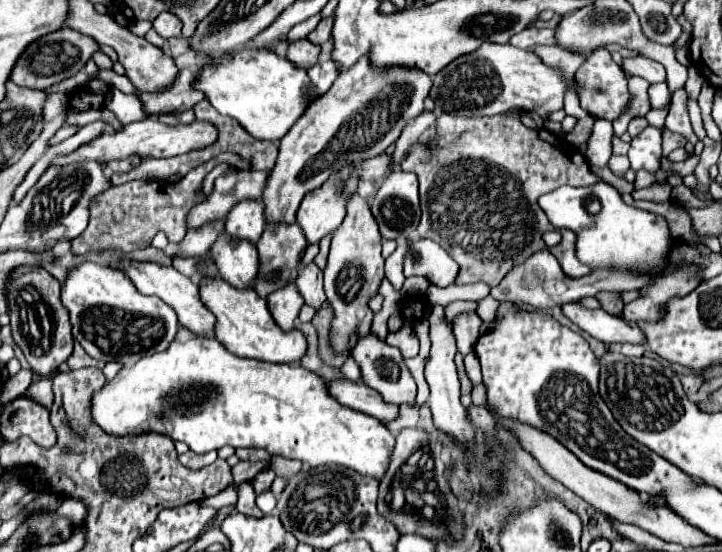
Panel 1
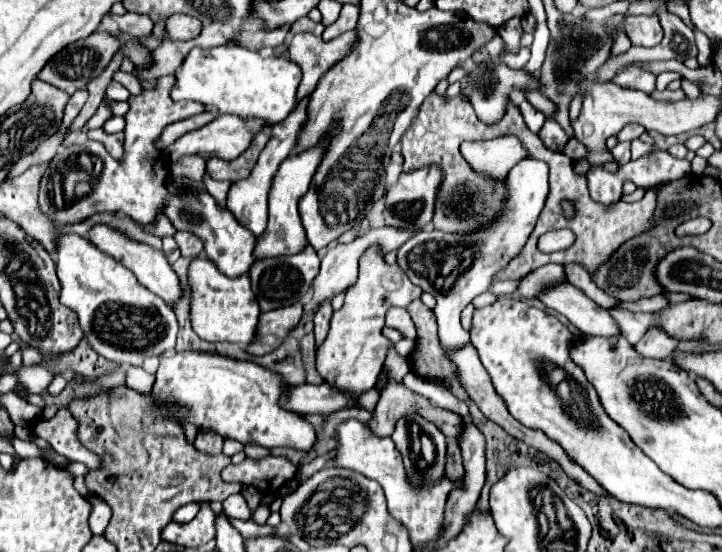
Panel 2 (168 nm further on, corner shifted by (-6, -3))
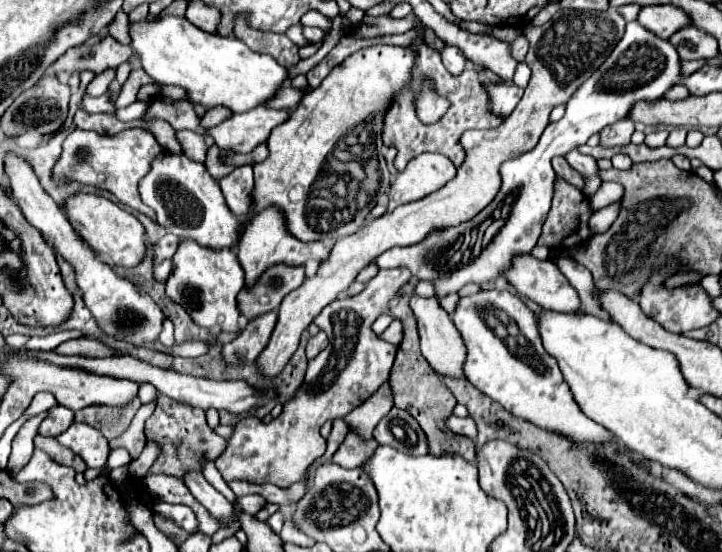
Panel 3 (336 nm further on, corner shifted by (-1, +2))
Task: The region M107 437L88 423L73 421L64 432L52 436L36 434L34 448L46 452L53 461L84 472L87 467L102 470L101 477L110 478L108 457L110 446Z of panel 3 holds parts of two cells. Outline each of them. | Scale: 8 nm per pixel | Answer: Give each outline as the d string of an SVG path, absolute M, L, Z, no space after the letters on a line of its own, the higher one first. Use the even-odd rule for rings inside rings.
M73 421L64 432L55 435L56 441L79 455L87 467L102 470L101 477L110 478L108 457L110 446L107 437L88 423Z
M36 434L33 444L34 448L46 452L53 461L57 461L61 465L67 465L67 467L72 467L75 472L84 472L87 469L86 463L84 463L79 455L73 453L71 449L60 445L56 438L52 438L52 436Z

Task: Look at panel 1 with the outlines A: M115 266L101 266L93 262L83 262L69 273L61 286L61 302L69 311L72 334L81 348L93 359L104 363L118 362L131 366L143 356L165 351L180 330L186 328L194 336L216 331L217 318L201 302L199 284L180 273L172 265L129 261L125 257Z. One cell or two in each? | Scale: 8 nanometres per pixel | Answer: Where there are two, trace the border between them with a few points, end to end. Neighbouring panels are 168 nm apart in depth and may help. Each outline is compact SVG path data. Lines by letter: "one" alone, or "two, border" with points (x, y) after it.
A: two, border (114, 266), (121, 269), (140, 292), (157, 296), (166, 302), (176, 314), (180, 325)

